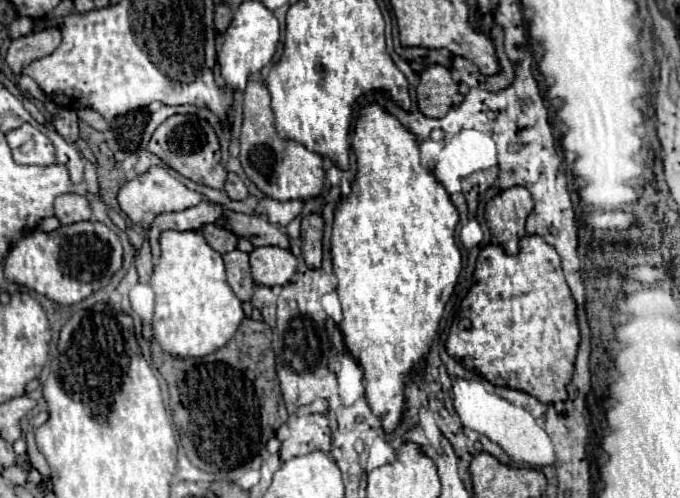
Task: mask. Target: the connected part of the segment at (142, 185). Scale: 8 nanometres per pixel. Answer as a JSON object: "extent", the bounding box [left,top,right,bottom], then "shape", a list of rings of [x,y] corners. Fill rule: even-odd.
{"extent":[117,166,205,228],"shape":[[[151,166],[145,174],[139,174],[135,176],[133,180],[127,180],[119,194],[117,194],[117,200],[119,200],[119,206],[121,210],[139,226],[143,228],[149,228],[149,224],[153,222],[153,218],[161,212],[175,212],[175,210],[185,210],[189,206],[195,206],[197,202],[201,202],[205,196],[199,194],[199,192],[193,192],[193,190],[187,190],[183,184],[181,184],[179,175],[165,166]]]}

